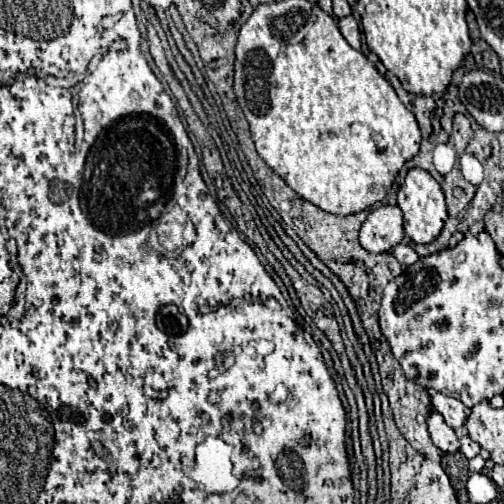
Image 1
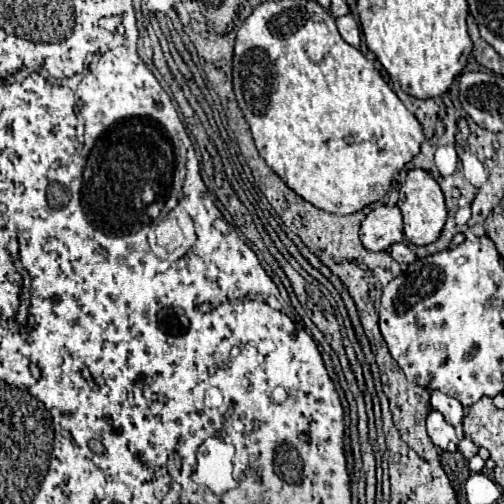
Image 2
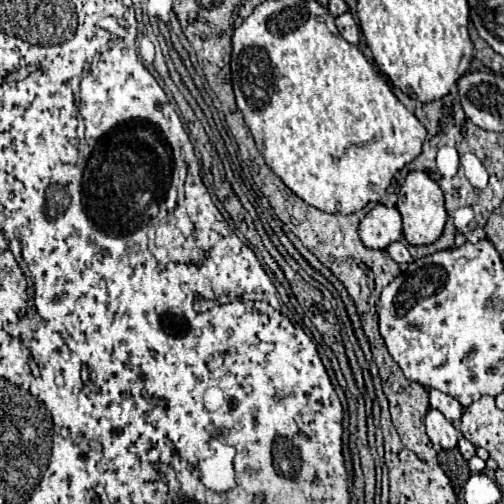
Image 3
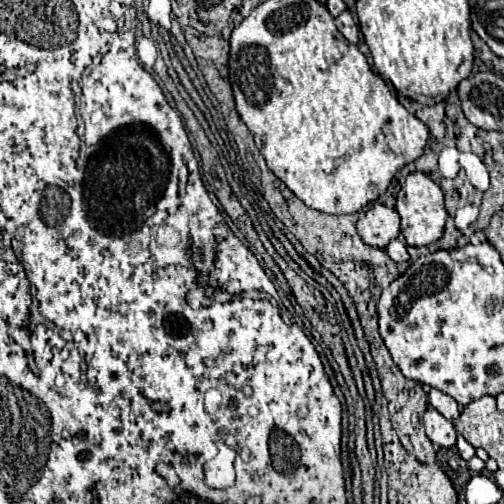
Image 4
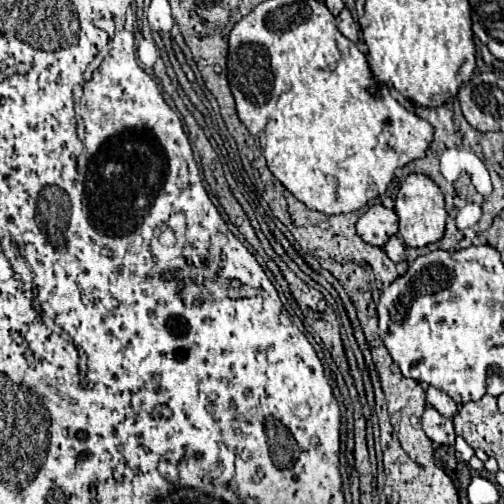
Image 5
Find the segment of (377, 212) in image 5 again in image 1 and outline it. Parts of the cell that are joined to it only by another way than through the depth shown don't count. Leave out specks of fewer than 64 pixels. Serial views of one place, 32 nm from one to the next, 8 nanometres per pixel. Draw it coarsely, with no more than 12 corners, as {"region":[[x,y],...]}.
{"region":[[378,206],[360,228],[368,252],[402,240],[402,210]]}

